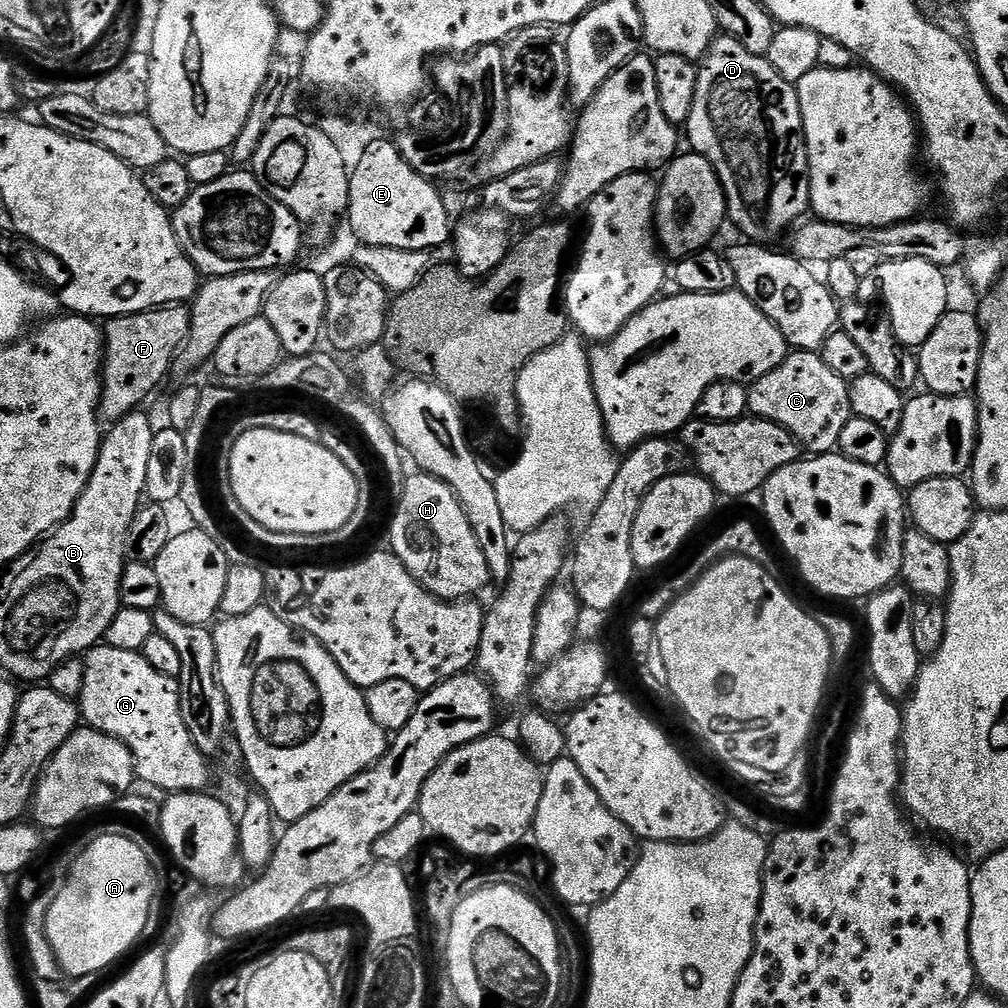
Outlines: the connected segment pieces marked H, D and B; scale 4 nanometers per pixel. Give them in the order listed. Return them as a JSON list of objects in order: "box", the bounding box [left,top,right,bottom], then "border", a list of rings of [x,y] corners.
[{"box":[388,475,492,602],"border":[[[409,475],[399,489],[400,501],[388,532],[392,539],[392,555],[403,562],[406,570],[410,570],[412,577],[430,595],[440,600],[455,602],[479,597],[479,592],[490,584],[492,575],[486,566],[486,557],[482,555],[482,546],[478,546],[474,530],[470,530],[464,507],[446,482],[436,476],[416,475],[420,476]]]},{"box":[686,35,809,242],"border":[[[717,35],[699,65],[694,106],[686,131],[692,143],[691,151],[709,160],[718,174],[728,201],[727,219],[733,220],[749,241],[772,242],[768,240],[778,239],[789,227],[788,232],[797,223],[795,220],[809,211],[808,147],[796,85],[786,82],[767,58],[750,54],[733,36]]]},{"box":[23,410,154,682],"border":[[[140,410],[132,412],[129,416],[115,421],[109,427],[112,428],[109,432],[107,429],[100,446],[98,462],[90,474],[90,482],[86,490],[82,490],[72,515],[39,545],[40,553],[32,561],[27,561],[23,565],[26,570],[26,588],[30,586],[30,582],[38,580],[38,574],[50,574],[50,572],[54,572],[54,576],[58,574],[56,582],[46,580],[50,584],[48,592],[54,592],[52,604],[56,608],[56,618],[60,618],[58,636],[56,640],[42,642],[42,650],[34,656],[38,682],[47,681],[56,667],[63,664],[65,660],[79,657],[87,653],[89,648],[97,647],[104,640],[110,622],[114,622],[114,614],[118,614],[122,606],[120,587],[122,586],[122,570],[126,563],[124,554],[126,530],[130,530],[130,522],[134,522],[134,514],[142,507],[142,501],[146,496],[144,490],[146,469],[150,463],[150,442],[154,431],[154,425],[142,413],[143,411]]]}]

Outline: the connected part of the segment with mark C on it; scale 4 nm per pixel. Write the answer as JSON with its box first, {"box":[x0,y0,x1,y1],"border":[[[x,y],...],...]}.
{"box":[748,350,853,454],"border":[[[792,350],[770,374],[758,378],[748,388],[748,412],[790,430],[801,449],[809,448],[812,454],[828,454],[836,448],[846,422],[853,416],[848,385],[849,381],[826,366],[820,352]]]}

